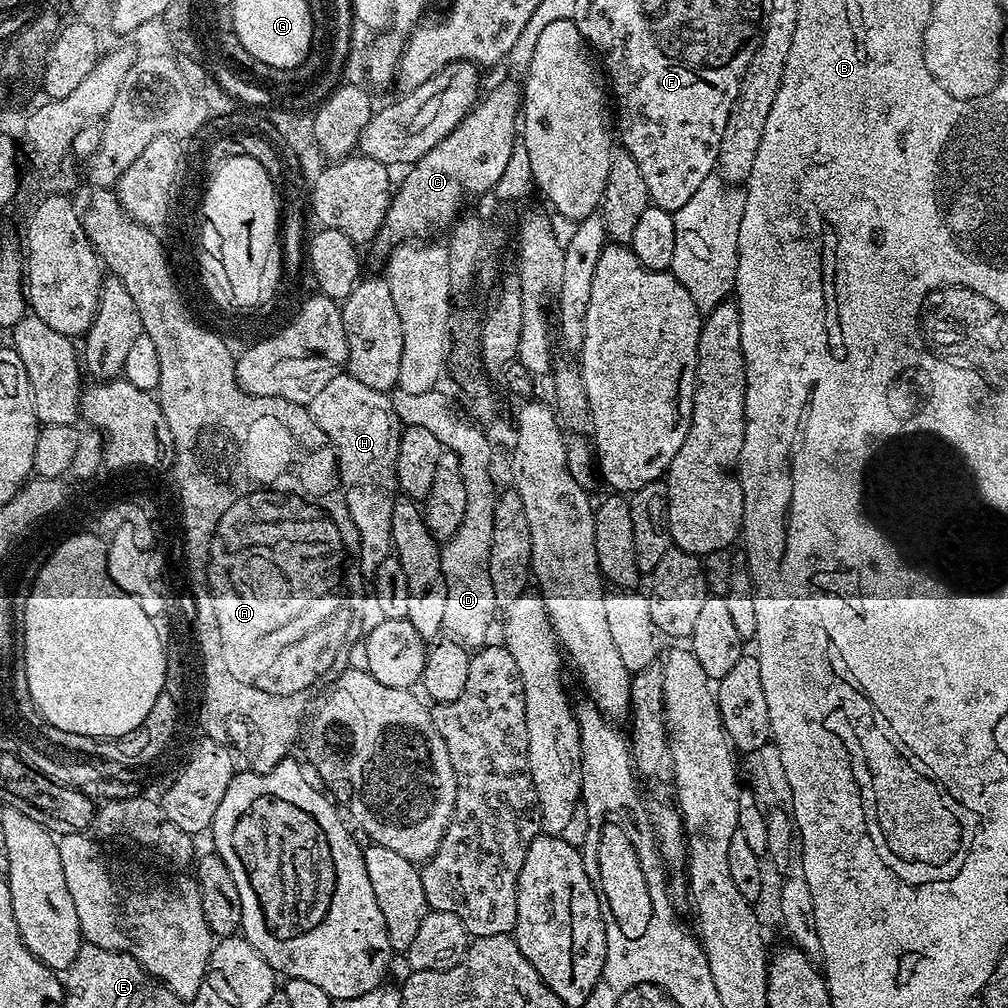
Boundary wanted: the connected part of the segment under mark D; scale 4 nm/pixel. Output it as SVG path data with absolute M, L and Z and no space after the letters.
M397 387L391 393L392 405L396 411L396 416L401 422L407 421L414 426L422 426L438 438L438 442L447 451L458 454L460 465L462 466L462 478L466 482L466 514L464 521L460 523L455 534L447 537L443 541L440 549L440 565L442 574L446 582L446 614L444 615L443 631L451 639L457 640L469 650L485 647L489 643L488 631L492 628L492 619L497 619L498 601L494 594L494 586L490 582L490 542L492 541L492 518L494 516L494 506L498 495L498 487L492 481L492 472L488 467L492 464L492 444L488 441L486 433L475 428L472 424L467 424L452 409L452 400L446 393L440 392L439 387L426 390L422 394L406 394L406 390Z

